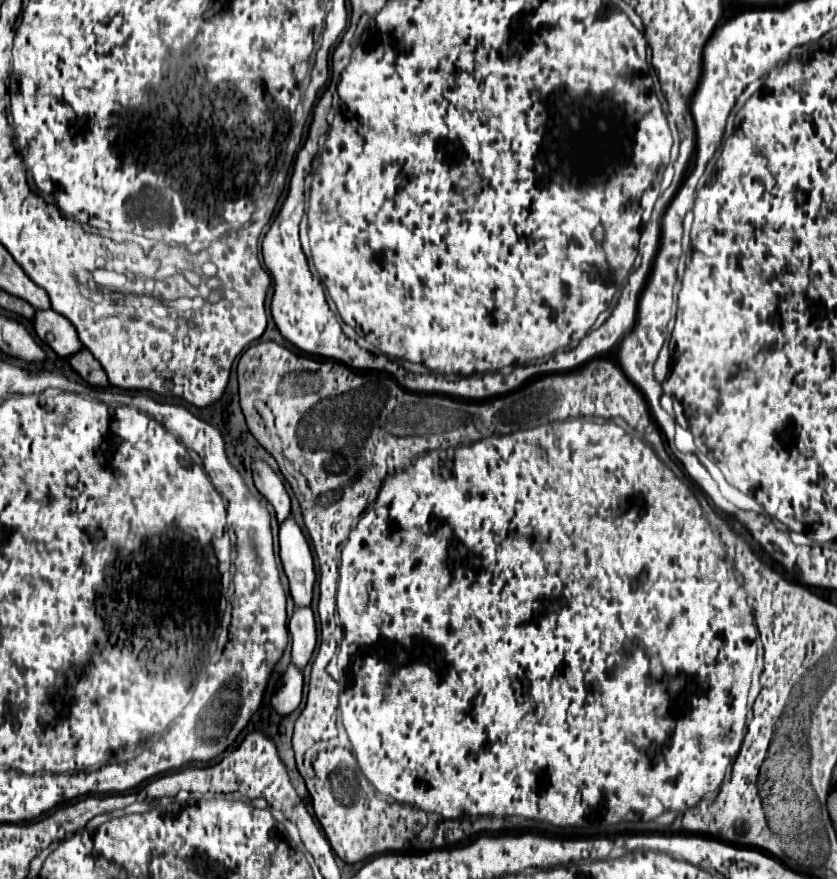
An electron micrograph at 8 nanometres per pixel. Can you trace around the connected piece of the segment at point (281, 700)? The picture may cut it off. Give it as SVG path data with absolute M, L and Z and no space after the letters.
M288 664L286 672L282 674L280 688L272 696L272 706L278 714L286 716L298 708L302 700L302 670L294 664Z

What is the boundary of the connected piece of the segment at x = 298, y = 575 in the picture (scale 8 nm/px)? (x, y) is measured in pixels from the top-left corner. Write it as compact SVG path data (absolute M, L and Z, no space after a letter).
M290 514L280 524L280 558L284 572L290 580L290 594L296 606L310 606L312 602L312 586L314 586L314 560L310 546Z

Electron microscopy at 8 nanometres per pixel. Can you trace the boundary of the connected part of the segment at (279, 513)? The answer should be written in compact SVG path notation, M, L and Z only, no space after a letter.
M264 460L252 462L252 474L254 474L256 488L274 506L276 518L278 518L278 522L282 522L290 514L290 498L288 498L282 478Z

